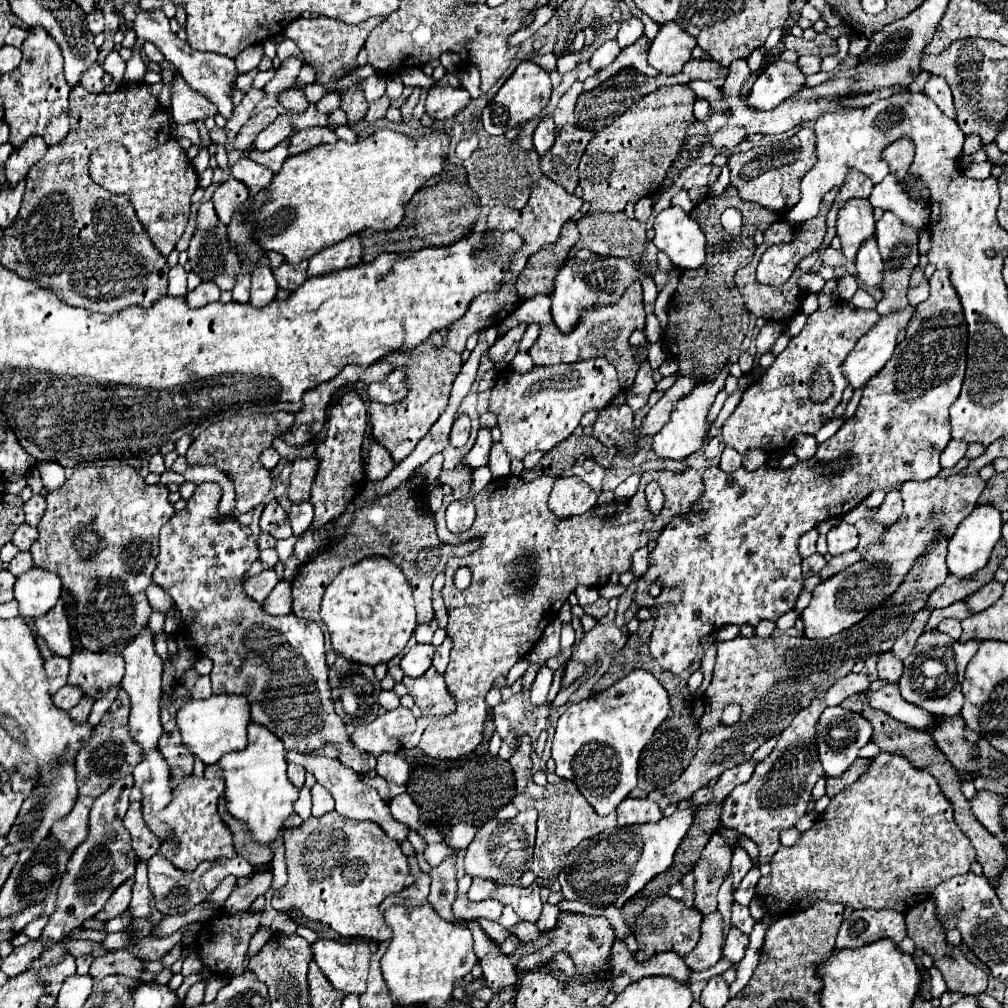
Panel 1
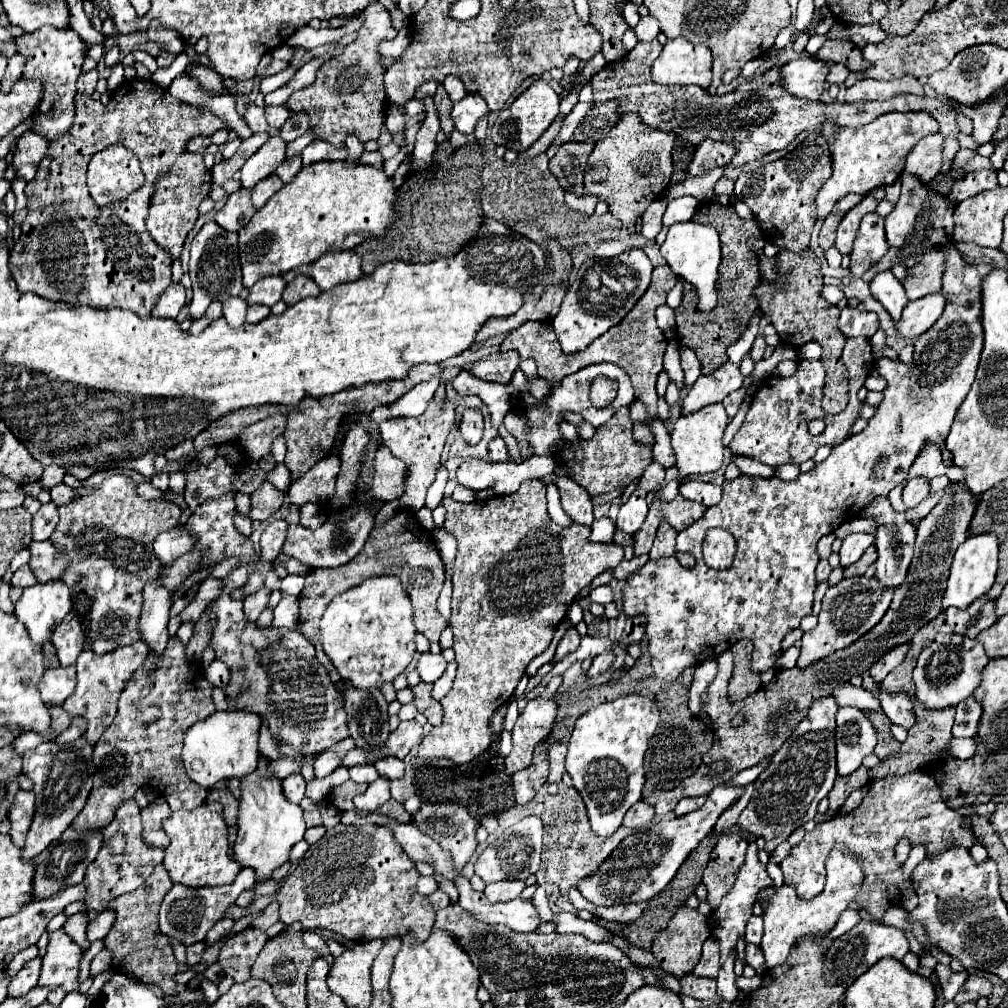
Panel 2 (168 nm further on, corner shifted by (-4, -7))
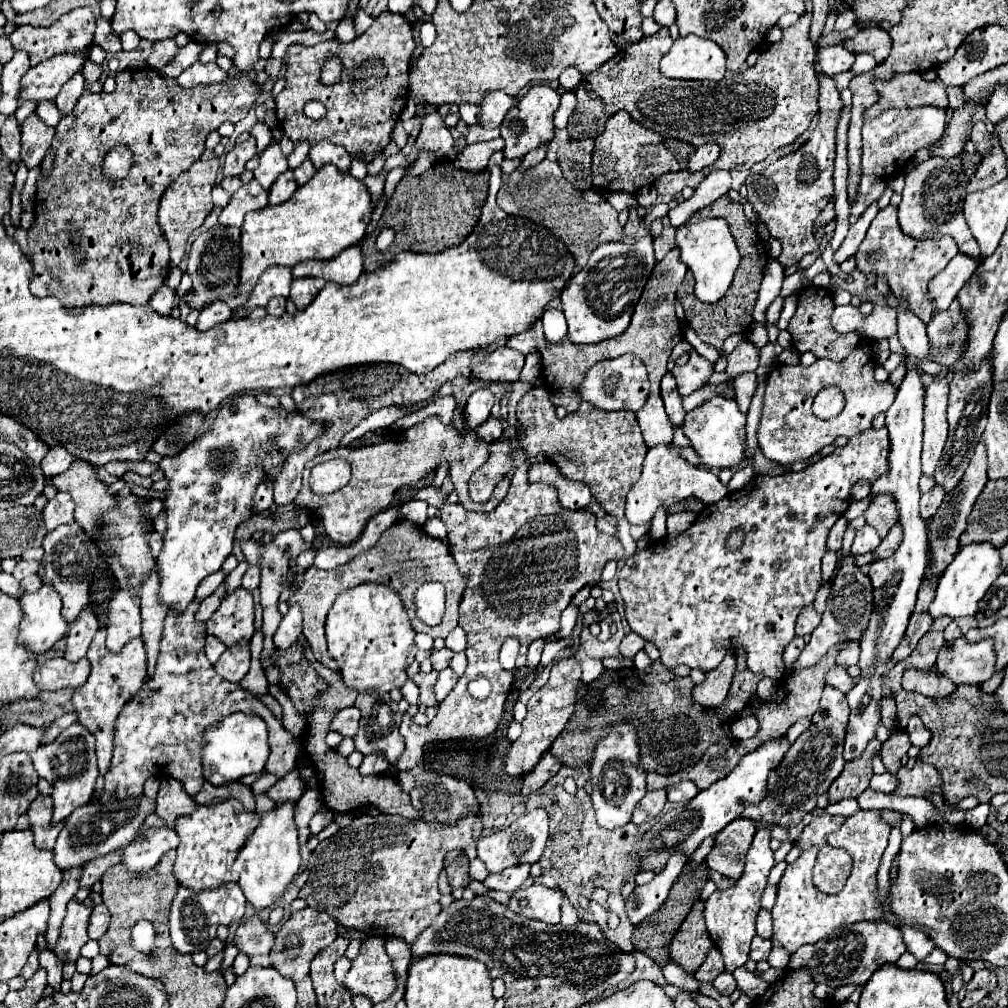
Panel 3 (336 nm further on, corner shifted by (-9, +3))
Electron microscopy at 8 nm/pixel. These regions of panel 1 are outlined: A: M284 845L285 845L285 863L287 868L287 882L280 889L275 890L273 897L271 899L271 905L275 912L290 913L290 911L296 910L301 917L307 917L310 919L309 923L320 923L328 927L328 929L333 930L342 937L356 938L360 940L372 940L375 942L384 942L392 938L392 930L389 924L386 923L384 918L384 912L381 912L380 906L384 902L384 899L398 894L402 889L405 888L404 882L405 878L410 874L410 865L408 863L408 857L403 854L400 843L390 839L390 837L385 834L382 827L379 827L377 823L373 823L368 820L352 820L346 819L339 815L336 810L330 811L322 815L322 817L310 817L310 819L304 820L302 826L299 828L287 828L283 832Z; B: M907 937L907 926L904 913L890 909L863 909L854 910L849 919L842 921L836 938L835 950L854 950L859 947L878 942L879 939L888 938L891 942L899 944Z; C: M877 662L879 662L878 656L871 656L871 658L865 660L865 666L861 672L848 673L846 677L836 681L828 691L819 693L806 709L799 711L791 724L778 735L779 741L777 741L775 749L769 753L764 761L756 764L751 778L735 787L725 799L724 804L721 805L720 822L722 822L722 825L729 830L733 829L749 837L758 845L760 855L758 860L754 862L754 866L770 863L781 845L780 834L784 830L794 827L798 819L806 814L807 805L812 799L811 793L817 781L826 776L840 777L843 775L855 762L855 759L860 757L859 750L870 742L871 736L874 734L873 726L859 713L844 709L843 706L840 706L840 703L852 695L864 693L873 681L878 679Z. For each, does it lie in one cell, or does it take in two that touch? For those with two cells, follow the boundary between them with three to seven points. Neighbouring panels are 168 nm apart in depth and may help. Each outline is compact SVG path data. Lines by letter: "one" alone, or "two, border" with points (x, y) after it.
A: one
B: one
C: two, border (839, 706), (830, 705), (820, 715), (815, 725), (815, 742), (819, 761), (825, 776)

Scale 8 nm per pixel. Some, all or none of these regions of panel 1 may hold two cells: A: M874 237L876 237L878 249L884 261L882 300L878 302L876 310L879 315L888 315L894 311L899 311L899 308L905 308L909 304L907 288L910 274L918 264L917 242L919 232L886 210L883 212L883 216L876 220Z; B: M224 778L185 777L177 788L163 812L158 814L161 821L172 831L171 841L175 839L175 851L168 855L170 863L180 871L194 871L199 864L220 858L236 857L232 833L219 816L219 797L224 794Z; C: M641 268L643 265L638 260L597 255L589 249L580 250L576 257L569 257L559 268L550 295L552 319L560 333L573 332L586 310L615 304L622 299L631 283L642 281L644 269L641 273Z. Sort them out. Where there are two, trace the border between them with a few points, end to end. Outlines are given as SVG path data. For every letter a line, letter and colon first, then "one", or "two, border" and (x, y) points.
A: one
B: one
C: one

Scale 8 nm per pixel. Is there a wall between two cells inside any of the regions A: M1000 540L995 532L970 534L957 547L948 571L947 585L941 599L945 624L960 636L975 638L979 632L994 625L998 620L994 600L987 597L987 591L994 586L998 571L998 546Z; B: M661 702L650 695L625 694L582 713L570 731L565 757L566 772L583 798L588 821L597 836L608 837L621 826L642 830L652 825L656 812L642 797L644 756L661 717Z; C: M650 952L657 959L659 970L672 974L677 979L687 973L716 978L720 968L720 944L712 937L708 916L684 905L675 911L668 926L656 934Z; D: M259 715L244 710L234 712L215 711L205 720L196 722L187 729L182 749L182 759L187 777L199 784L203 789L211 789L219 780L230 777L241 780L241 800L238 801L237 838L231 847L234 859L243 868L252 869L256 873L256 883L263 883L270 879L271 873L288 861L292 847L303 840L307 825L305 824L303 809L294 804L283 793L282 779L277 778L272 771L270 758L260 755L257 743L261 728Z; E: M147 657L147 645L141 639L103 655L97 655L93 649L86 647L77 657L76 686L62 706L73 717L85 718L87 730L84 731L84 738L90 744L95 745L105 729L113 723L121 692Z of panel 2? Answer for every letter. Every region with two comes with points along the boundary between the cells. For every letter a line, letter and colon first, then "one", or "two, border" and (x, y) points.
A: two, border (986, 595), (984, 594), (976, 598), (965, 608), (950, 606), (943, 610)
B: two, border (642, 799), (639, 799), (625, 813), (621, 820), (622, 825)
C: two, border (711, 936), (701, 945), (701, 954), (692, 972)
D: two, border (260, 755), (257, 758), (255, 767), (239, 778)
E: one

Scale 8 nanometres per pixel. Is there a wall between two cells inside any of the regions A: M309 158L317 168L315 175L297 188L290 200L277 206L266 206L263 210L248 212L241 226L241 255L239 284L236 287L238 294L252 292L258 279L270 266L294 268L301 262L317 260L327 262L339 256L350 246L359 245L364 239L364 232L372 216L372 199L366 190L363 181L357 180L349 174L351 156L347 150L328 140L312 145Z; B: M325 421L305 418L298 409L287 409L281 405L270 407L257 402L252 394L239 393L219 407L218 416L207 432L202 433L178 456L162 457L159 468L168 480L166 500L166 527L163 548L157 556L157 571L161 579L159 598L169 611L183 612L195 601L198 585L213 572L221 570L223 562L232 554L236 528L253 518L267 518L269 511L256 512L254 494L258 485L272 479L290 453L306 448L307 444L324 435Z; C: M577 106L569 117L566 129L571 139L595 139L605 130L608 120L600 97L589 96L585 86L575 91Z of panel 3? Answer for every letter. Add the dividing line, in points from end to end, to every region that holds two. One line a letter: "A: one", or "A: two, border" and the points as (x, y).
A: two, border (317, 169), (332, 163), (342, 172), (348, 173)
B: one
C: one

